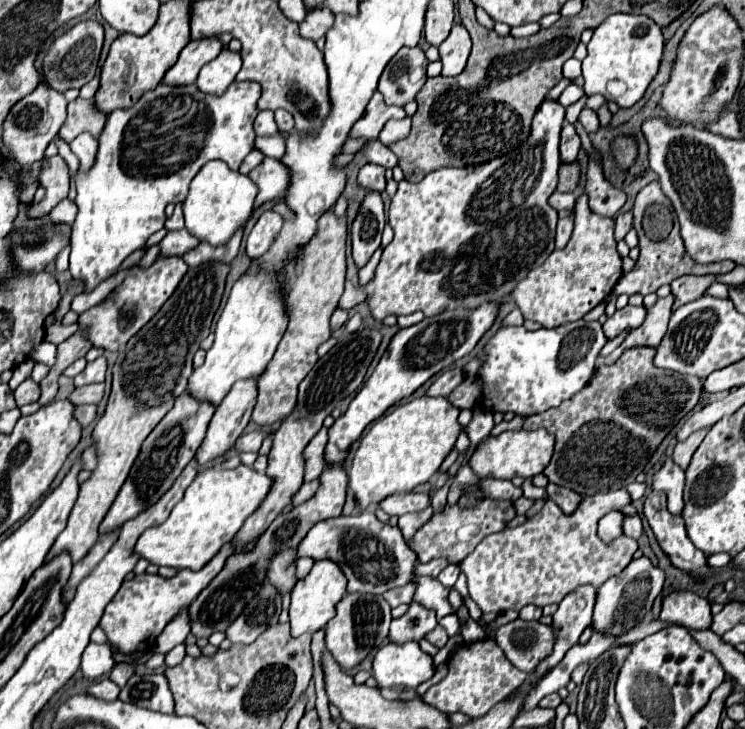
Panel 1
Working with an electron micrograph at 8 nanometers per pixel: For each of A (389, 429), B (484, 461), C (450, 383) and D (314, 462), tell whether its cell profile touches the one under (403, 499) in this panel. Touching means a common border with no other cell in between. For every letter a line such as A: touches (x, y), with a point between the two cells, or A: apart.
A: touches (396, 491)
B: apart
C: apart
D: apart

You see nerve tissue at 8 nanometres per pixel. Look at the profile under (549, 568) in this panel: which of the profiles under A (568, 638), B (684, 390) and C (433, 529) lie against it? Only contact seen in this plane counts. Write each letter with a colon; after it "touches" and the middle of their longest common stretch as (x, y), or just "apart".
A: touches (577, 587)
B: touches (604, 492)
C: touches (479, 543)

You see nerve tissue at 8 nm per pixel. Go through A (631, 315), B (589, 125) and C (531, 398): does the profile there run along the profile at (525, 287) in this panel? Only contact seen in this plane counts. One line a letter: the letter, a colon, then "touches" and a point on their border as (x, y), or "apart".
A: apart
B: apart
C: touches (561, 324)

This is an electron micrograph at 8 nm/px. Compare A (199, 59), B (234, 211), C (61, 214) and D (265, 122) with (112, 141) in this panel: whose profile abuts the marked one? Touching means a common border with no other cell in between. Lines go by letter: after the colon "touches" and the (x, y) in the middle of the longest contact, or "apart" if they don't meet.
A: touches (177, 85)
B: touches (202, 167)
C: touches (76, 213)
D: touches (253, 123)

